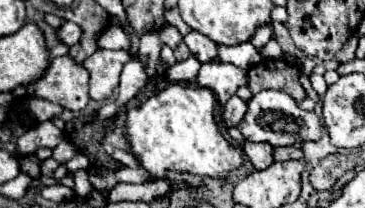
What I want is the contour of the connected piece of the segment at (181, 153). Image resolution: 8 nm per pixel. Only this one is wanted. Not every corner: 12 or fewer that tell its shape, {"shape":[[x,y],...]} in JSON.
{"shape":[[170,83],[126,111],[124,139],[156,181],[226,183],[248,163],[220,133],[214,91]]}

